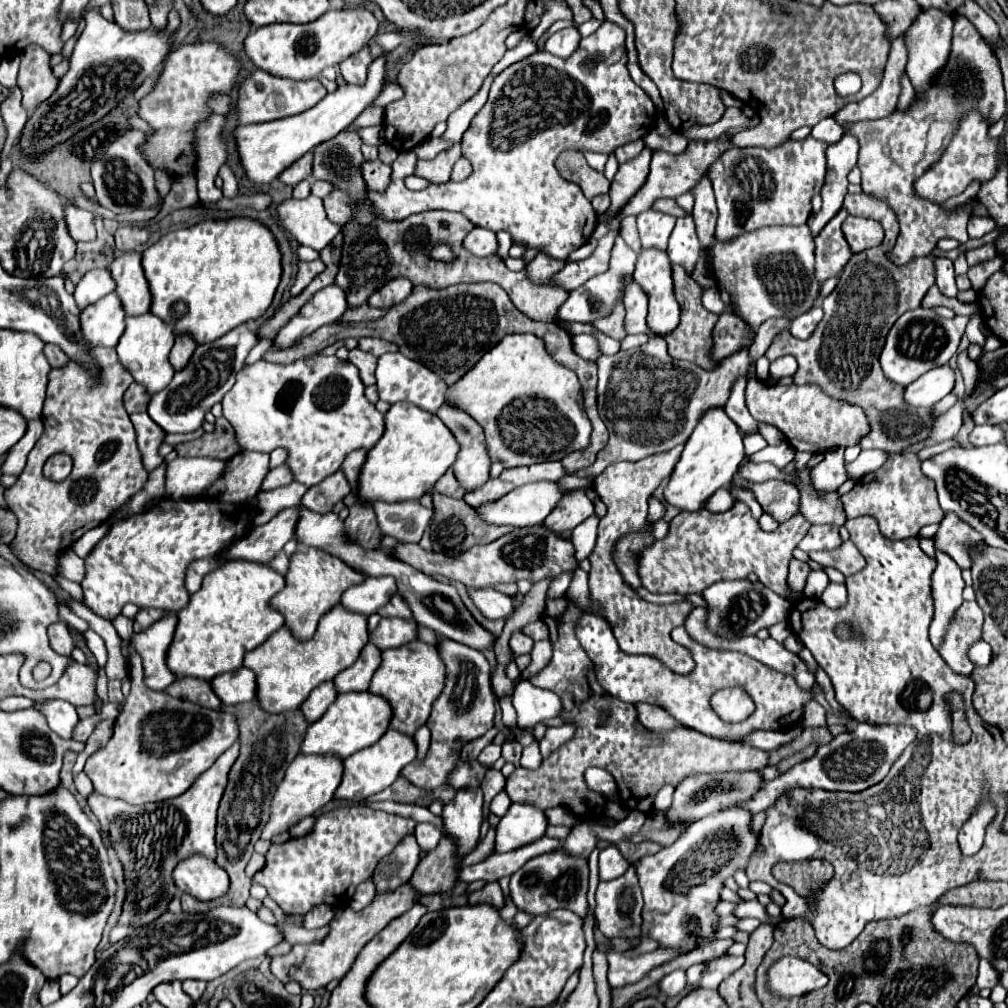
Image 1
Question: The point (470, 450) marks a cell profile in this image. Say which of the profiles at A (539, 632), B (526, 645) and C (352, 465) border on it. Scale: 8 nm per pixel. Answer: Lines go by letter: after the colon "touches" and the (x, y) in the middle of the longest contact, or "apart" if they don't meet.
A: apart
B: apart
C: apart

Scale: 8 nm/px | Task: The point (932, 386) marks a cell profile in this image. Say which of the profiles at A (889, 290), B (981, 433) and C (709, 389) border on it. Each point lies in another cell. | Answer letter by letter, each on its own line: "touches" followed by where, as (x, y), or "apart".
A: touches (910, 403)
B: apart
C: apart

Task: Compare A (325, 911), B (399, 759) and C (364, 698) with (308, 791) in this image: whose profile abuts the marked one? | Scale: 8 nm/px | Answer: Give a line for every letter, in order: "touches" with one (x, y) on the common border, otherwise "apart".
A: apart
B: touches (341, 779)
C: touches (321, 754)

